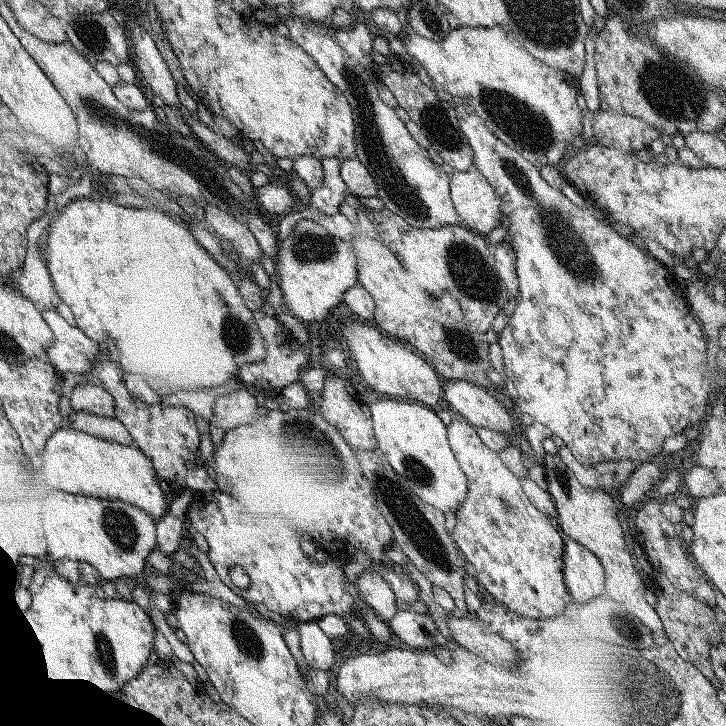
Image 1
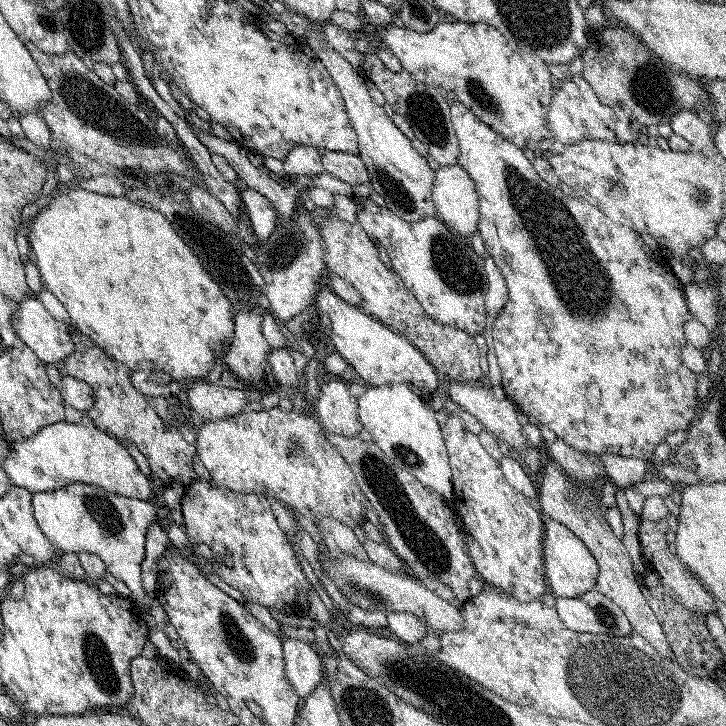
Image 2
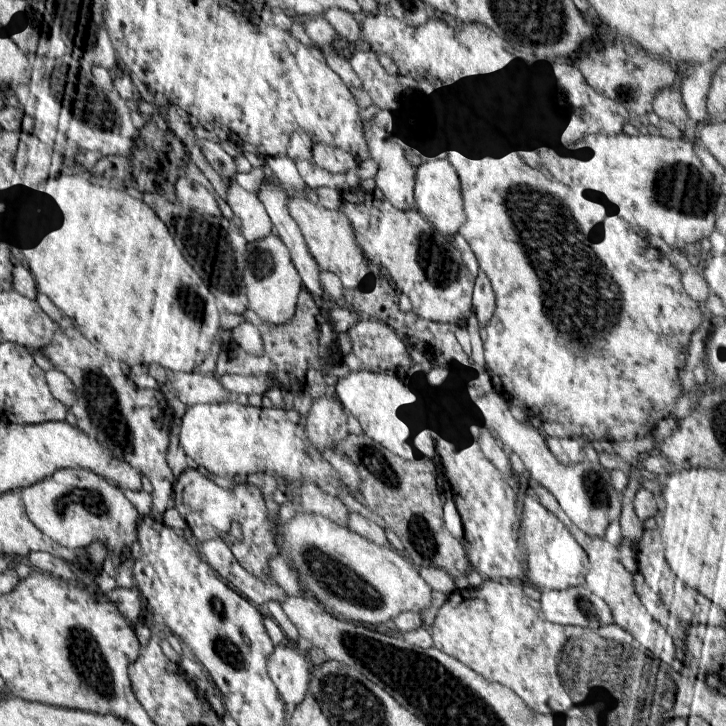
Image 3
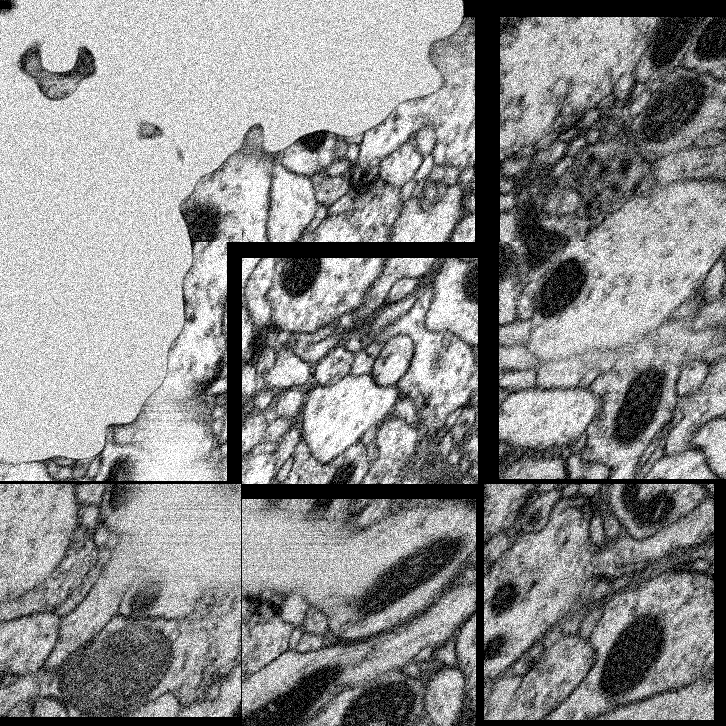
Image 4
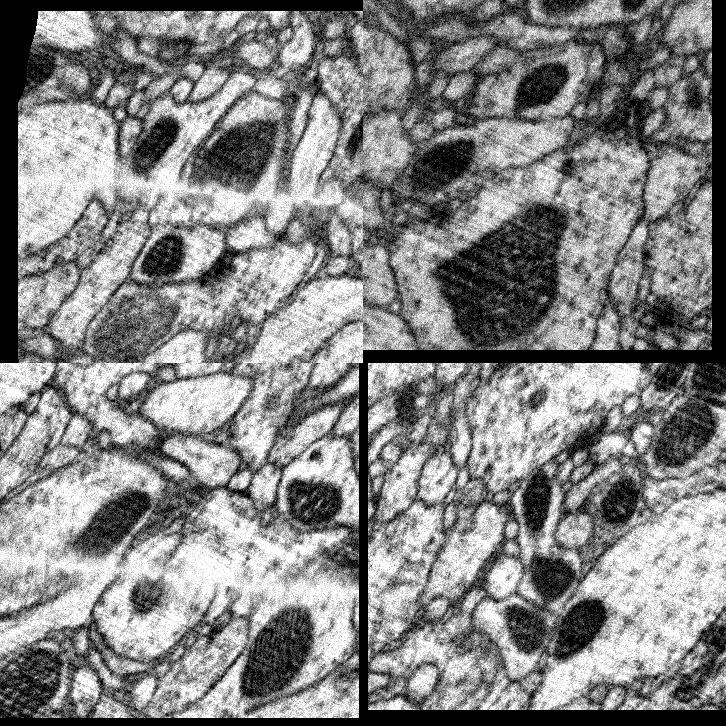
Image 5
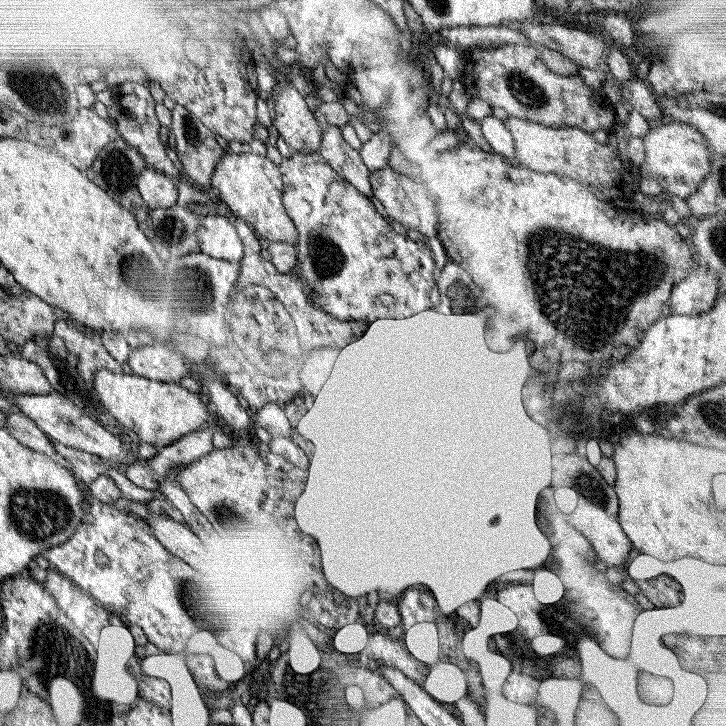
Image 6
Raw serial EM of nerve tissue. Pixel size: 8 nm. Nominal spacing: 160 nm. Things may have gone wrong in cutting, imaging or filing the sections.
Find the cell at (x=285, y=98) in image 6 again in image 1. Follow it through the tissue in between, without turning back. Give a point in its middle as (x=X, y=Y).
(x=359, y=180)

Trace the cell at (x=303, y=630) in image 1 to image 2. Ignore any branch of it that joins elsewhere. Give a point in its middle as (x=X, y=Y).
(x=303, y=665)

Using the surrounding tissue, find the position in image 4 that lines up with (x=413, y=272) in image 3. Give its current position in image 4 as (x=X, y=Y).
(x=305, y=288)

